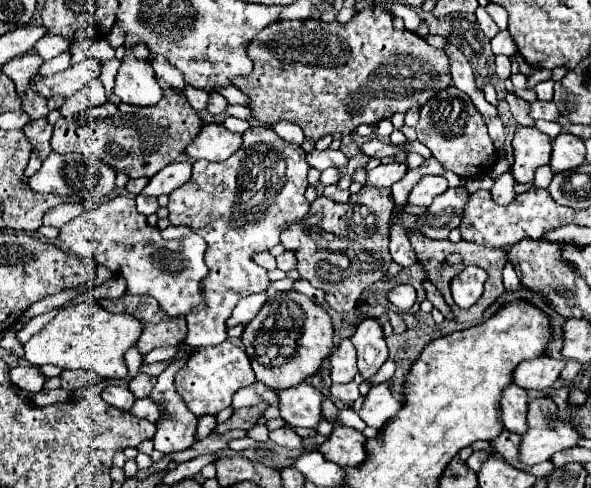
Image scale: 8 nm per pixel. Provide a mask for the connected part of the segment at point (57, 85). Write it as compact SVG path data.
M85 59L77 65L71 65L67 71L55 73L51 77L35 77L31 81L31 89L45 99L49 97L71 97L89 81L99 77L101 63L97 59Z

